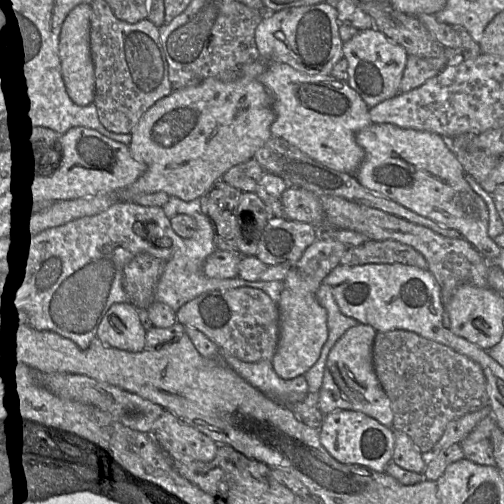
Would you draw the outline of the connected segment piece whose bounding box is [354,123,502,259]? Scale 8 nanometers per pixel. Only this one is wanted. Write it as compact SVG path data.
M372 123L358 131L355 140L365 153L354 174L363 186L442 226L459 231L486 259L500 254L502 248L488 235L487 205L466 181L464 169L449 149L447 139L433 132Z

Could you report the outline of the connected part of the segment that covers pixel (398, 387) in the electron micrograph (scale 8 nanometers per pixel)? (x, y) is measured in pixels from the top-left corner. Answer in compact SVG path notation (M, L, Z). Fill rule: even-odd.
M408 330L377 332L372 361L393 411L393 431L405 433L417 450L429 456L447 425L468 413L490 406L481 366L441 343Z

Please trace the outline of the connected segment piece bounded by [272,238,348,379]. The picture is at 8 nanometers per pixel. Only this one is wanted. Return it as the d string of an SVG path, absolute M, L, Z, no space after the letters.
M318 238L290 268L278 302L279 340L272 358L277 375L293 379L304 375L318 360L328 338L327 311L320 305L316 294L323 279L336 268L348 248L335 239Z

